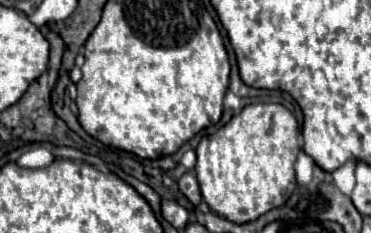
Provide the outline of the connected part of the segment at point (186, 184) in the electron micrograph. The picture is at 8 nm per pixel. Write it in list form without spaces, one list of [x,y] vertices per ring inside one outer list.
[[[186,172],[186,174],[178,180],[178,186],[180,186],[180,192],[182,192],[194,206],[200,204],[200,200],[202,200],[202,196],[200,196],[200,186],[198,186],[198,180],[196,180],[196,176],[194,176],[192,172]]]

